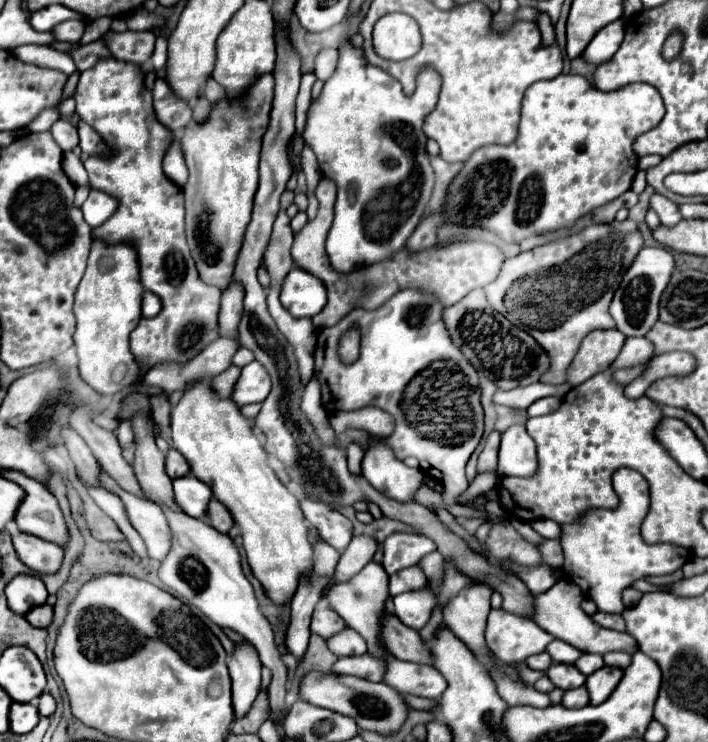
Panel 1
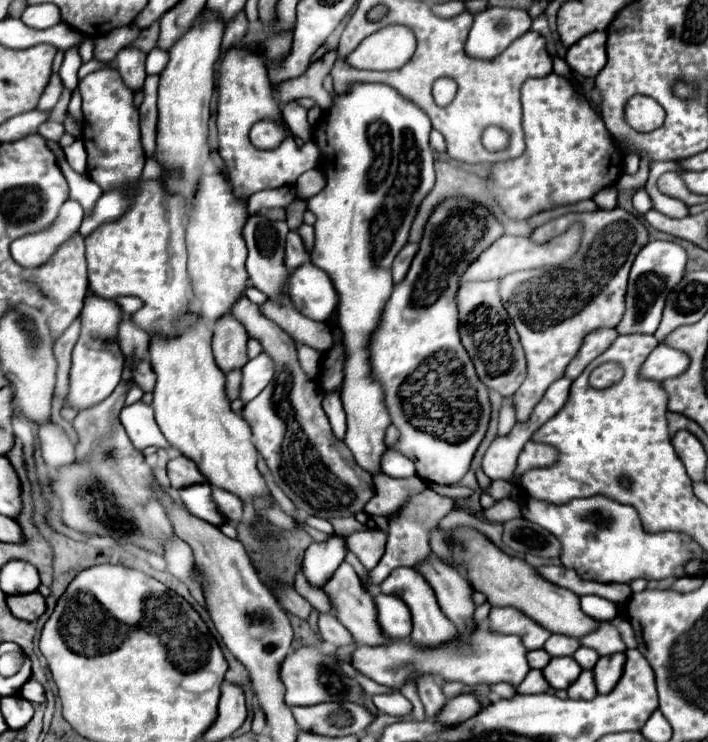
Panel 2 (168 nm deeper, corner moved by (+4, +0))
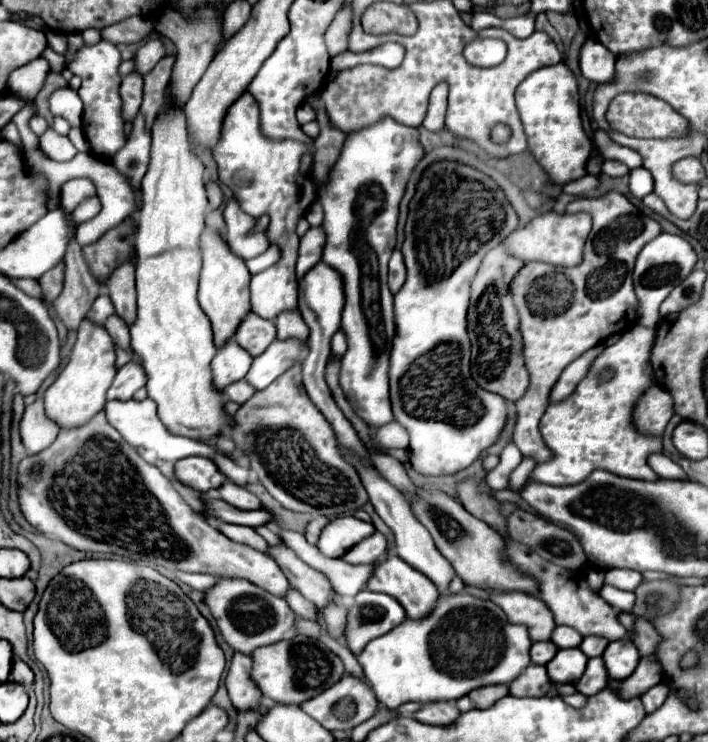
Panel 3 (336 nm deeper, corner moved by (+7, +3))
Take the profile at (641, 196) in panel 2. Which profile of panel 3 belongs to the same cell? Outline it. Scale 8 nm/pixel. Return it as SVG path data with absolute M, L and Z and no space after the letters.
M644 167L630 171L630 193L632 193L634 197L642 199L642 197L646 197L652 189L654 189L654 179L652 179L650 171L646 171Z

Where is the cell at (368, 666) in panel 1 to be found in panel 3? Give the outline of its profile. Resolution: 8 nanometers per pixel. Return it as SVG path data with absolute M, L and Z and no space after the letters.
M444 593L438 597L434 609L422 619L404 619L392 631L372 639L358 657L362 671L372 685L378 701L388 709L398 709L408 701L456 701L470 691L486 685L512 683L530 665L532 639L528 627L514 625L506 619L506 613L490 599L478 599L468 593Z

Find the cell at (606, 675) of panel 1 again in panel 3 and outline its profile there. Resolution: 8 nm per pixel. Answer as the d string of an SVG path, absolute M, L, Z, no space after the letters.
M620 639L620 641L612 641L606 651L604 651L604 661L606 661L606 669L610 679L626 679L628 675L632 675L632 671L636 669L638 661L640 661L640 653L636 649L636 645L632 641Z

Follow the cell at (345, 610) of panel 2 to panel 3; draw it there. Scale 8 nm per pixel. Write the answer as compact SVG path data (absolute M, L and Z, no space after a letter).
M274 545L268 547L268 555L280 565L280 569L284 571L290 587L298 589L308 601L312 601L318 609L324 609L324 605L328 603L332 591L332 585L328 581L328 577L316 569L312 569L310 565L306 565L292 549L288 549L286 545Z

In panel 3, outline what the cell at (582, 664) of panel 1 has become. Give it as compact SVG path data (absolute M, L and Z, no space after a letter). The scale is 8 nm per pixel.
M592 635L592 637L584 637L584 641L580 643L580 649L582 649L588 657L598 657L598 655L604 653L604 649L606 649L608 643L610 643L610 641L606 641L604 637Z

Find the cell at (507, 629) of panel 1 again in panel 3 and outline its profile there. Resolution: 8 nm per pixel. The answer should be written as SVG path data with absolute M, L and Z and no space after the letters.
M490 589L486 591L490 593L490 599L504 609L504 613L508 615L508 621L528 627L532 641L550 639L552 631L556 629L556 623L554 623L552 611L540 597L522 593L522 591L508 591L508 593L490 591Z

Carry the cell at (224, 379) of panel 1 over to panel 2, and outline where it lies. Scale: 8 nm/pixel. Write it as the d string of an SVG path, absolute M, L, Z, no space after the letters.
M229 370L225 374L227 382L225 382L225 392L229 400L235 400L239 396L239 384L241 384L241 370Z

